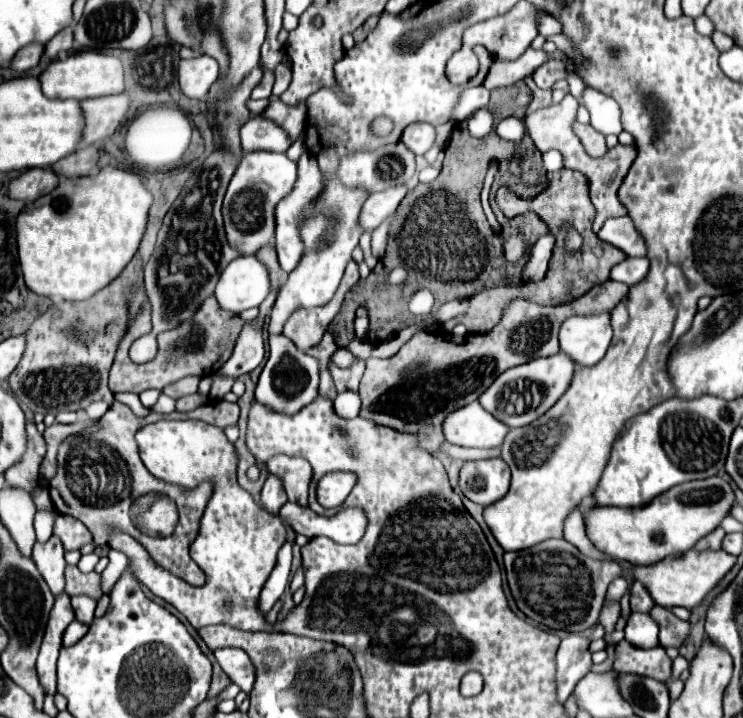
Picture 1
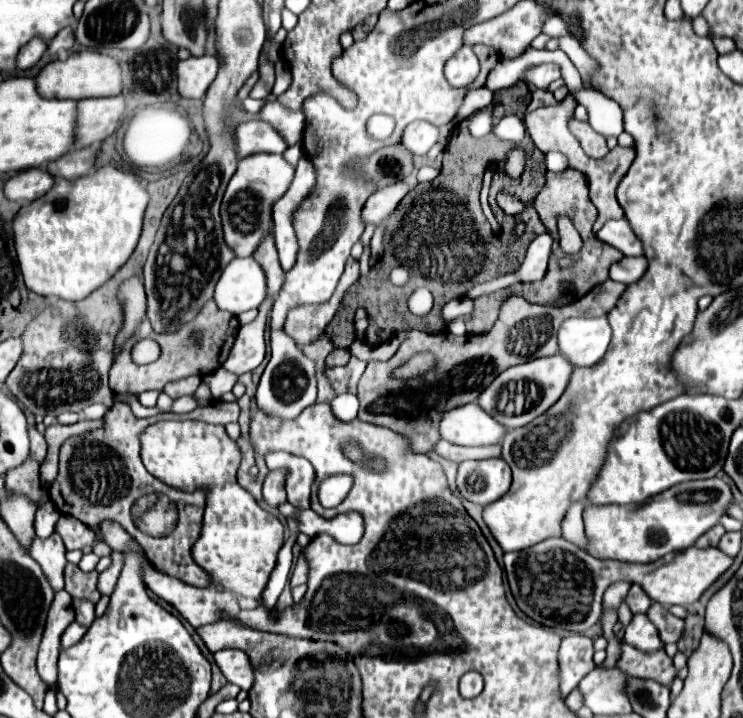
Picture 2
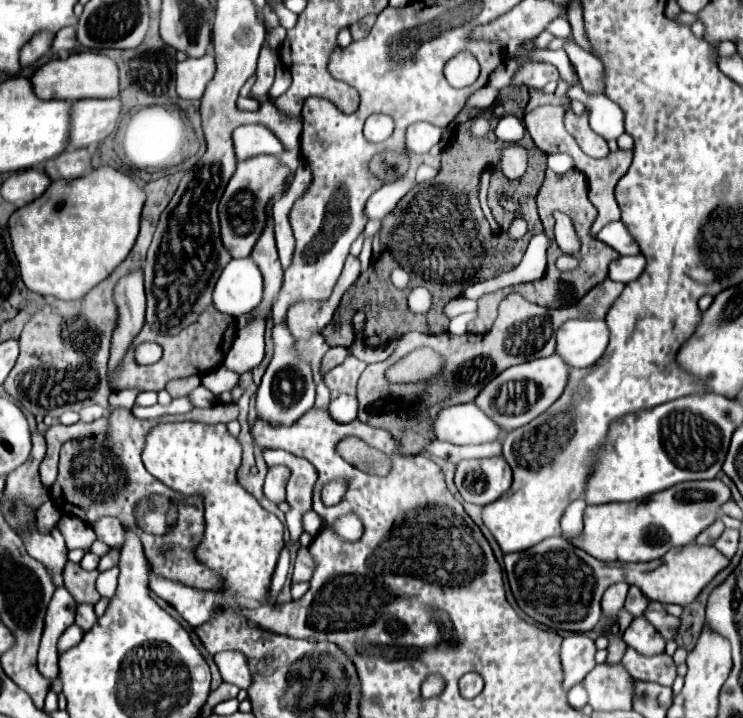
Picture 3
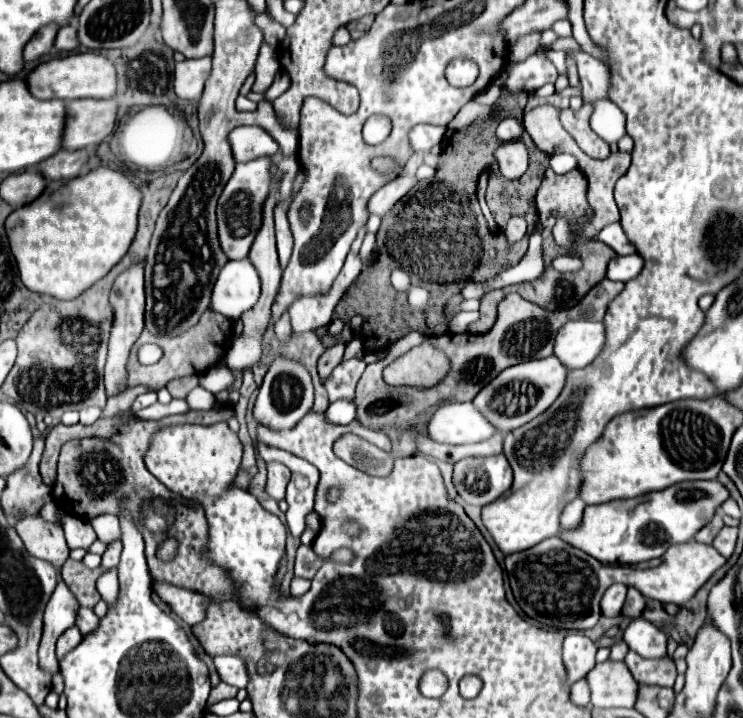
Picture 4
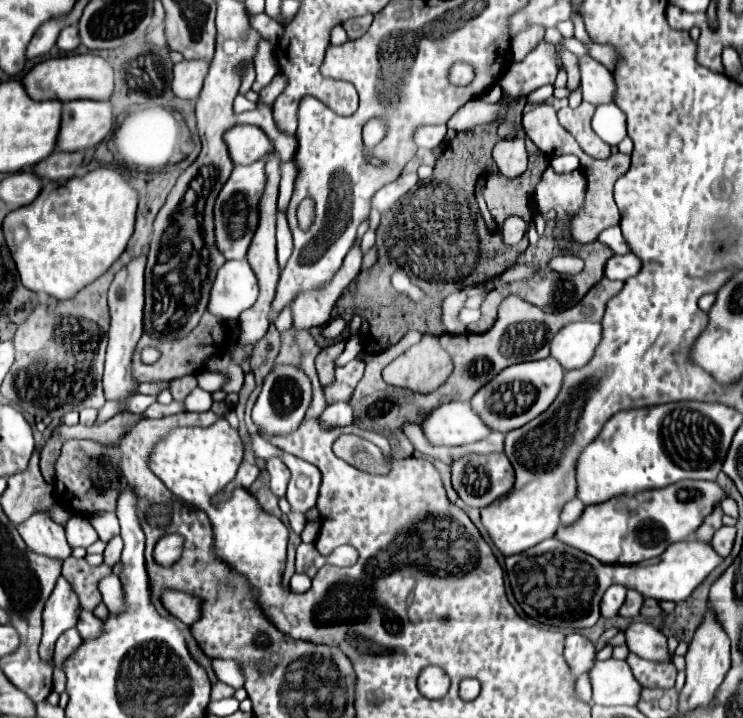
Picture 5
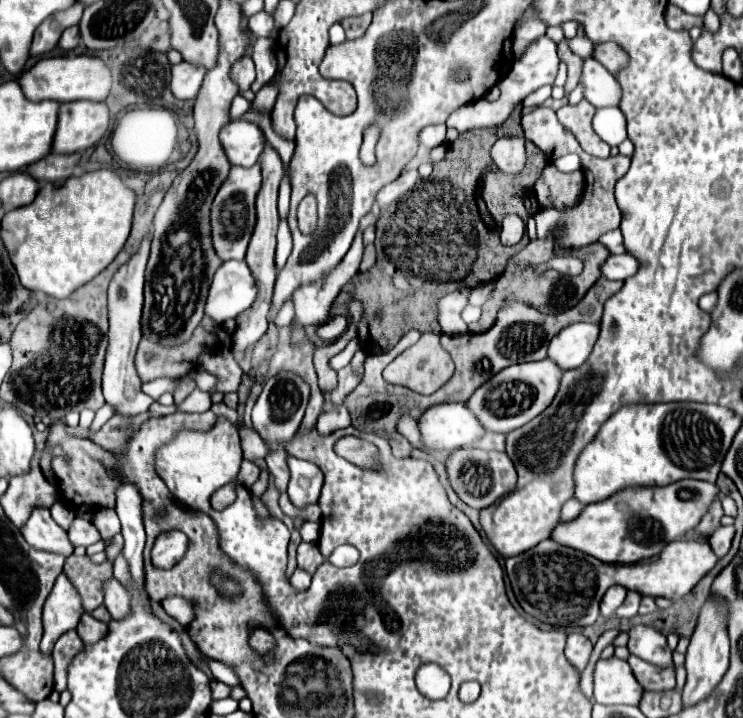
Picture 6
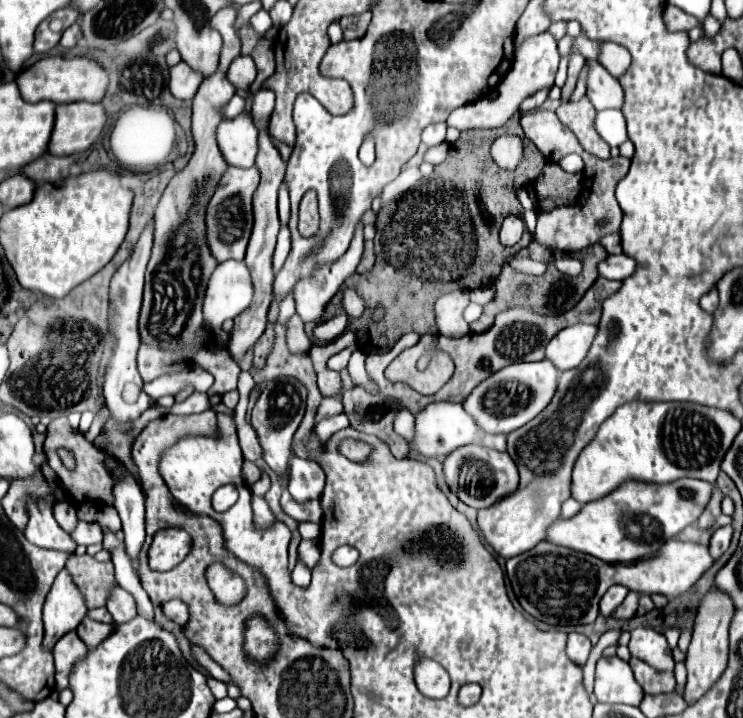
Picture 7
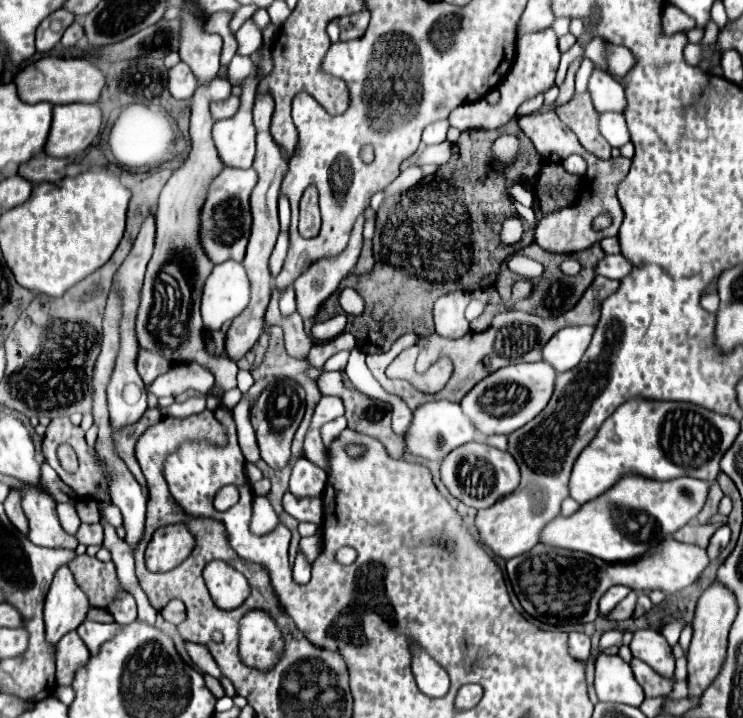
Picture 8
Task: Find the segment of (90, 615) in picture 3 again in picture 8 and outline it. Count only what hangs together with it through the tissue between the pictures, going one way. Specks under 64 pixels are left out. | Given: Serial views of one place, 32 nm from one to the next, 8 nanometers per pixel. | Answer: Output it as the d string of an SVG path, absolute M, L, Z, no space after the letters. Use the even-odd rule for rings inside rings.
M84 620L80 624L80 628L76 630L78 636L84 640L84 644L88 646L88 650L92 654L98 652L100 644L104 644L106 640L110 640L112 636L116 636L120 632L120 624L100 624L100 622L92 622L92 620Z

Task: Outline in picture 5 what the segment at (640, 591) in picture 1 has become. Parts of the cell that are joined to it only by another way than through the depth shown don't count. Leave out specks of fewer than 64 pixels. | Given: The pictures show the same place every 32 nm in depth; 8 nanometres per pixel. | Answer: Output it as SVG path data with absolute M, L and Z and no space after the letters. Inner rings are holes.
M628 590L626 602L624 602L624 606L620 608L618 614L624 616L624 618L636 618L640 614L642 604L644 604L644 596L640 592L636 592L636 590Z

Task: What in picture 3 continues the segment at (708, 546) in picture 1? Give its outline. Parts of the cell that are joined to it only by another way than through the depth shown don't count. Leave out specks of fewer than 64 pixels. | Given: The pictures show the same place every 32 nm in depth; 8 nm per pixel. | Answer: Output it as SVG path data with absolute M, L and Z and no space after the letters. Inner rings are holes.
M716 520L716 524L712 524L710 528L706 528L704 534L700 534L700 536L696 538L696 544L700 544L700 546L710 546L710 544L714 544L714 542L720 538L722 532L724 532L724 524L722 524L720 520Z

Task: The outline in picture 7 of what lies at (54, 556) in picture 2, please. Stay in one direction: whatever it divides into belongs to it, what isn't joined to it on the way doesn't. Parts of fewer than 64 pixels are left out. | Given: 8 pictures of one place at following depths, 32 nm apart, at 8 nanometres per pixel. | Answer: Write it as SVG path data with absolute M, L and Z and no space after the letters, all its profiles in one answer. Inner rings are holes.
M30 502L28 504L30 520L24 528L24 536L28 542L32 542L38 548L46 550L60 550L72 554L76 550L76 544L72 542L70 534L64 532L58 522L52 516L52 504L48 502Z

